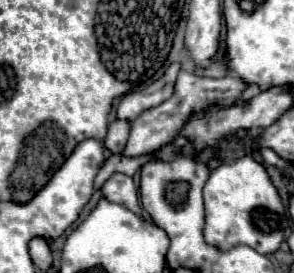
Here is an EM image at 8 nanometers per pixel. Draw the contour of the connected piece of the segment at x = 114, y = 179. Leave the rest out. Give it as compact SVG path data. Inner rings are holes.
M114 173L104 185L102 185L102 195L118 205L124 205L128 209L132 209L134 213L140 213L140 205L138 205L138 187L132 181L132 177L124 175L124 173Z

